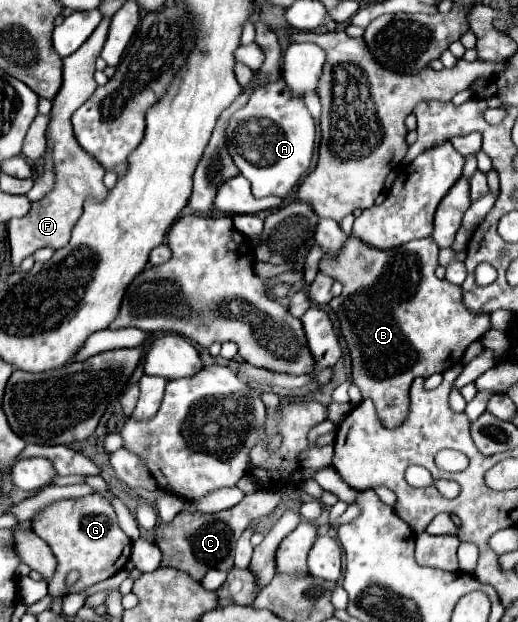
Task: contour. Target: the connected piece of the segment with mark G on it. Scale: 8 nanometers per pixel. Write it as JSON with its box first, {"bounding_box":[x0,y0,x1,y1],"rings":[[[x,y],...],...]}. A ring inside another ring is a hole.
{"bounding_box":[33,494,131,594],"rings":[[[99,494],[51,502],[49,506],[41,508],[35,514],[33,526],[35,526],[35,534],[49,544],[53,556],[57,558],[57,570],[49,578],[49,592],[53,594],[81,590],[85,586],[107,580],[119,570],[123,570],[125,564],[129,562],[131,540],[121,532],[113,506]],[[71,570],[79,570],[81,576],[75,584],[69,586],[67,574]]]}

